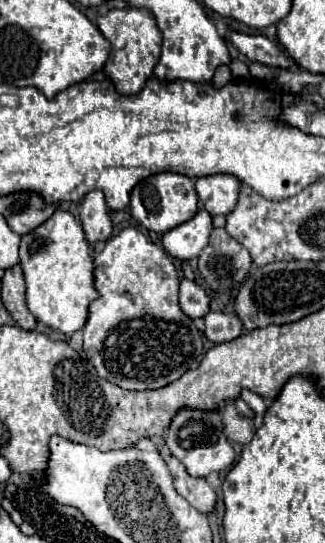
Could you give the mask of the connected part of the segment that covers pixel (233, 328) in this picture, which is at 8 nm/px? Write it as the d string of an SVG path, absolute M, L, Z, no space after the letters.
M209 310L203 320L205 320L205 336L213 344L229 342L229 340L233 340L245 332L243 322L239 320L239 316L235 312L225 314L225 312Z

